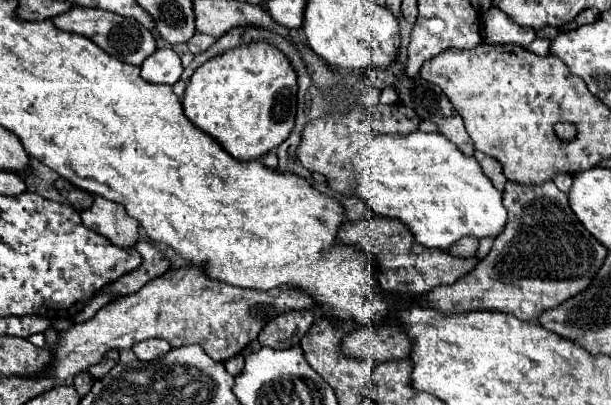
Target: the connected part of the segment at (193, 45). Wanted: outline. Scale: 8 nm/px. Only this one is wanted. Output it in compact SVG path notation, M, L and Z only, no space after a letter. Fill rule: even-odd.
M196 33L190 41L188 41L188 49L194 53L194 55L198 55L198 53L202 53L202 51L206 51L212 43L214 43L216 39L214 37L210 37L210 35L204 35L204 33Z

